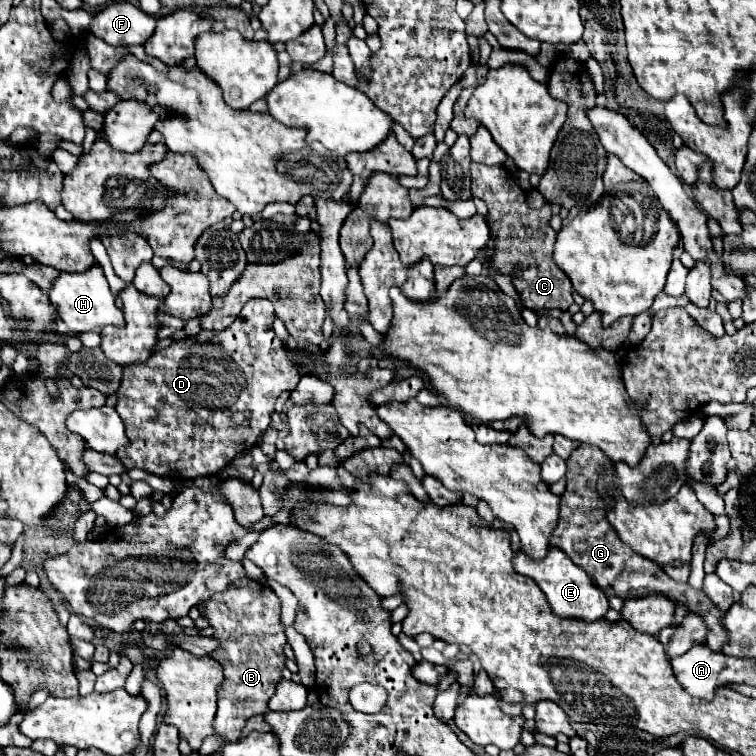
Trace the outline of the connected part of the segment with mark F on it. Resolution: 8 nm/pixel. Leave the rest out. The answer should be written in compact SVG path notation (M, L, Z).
M113 2L93 14L89 32L111 46L145 44L155 30L155 18L129 2Z

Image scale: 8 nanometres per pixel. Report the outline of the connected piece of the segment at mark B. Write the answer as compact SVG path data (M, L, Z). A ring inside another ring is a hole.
M241 578L225 592L217 592L209 600L203 600L197 608L209 620L215 630L213 636L219 640L219 648L211 654L211 658L221 662L225 668L225 682L217 690L219 708L215 724L217 734L227 736L227 742L231 742L231 738L237 740L241 736L241 730L251 716L265 714L269 710L267 702L281 680L281 672L285 670L287 658L283 654L283 646L287 644L287 638L279 620L281 604L269 586Z

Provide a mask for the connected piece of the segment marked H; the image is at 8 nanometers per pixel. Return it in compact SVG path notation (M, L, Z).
M91 266L85 272L59 272L49 290L49 300L57 308L61 320L77 332L87 332L107 324L123 324L123 312L115 306L115 296L99 266Z

